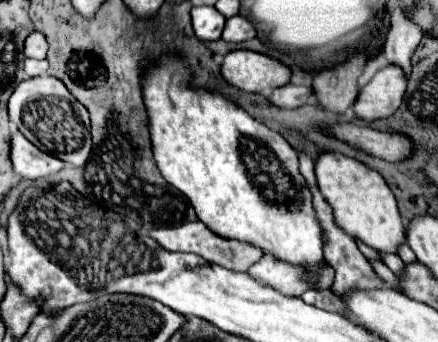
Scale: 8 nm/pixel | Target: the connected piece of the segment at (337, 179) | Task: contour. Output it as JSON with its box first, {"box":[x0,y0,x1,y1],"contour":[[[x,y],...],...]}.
{"box":[316,152,406,254],"contour":[[[326,152],[316,162],[316,178],[318,190],[332,206],[334,224],[342,232],[346,232],[354,240],[368,244],[374,252],[398,254],[398,248],[406,244],[406,226],[398,212],[394,194],[390,192],[382,176],[378,176],[378,172],[342,154]]]}

